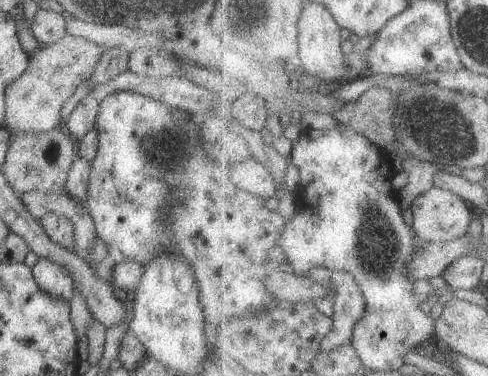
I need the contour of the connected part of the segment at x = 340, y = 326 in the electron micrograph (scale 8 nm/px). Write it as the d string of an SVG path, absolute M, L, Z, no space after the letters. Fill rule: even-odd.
M335 272L334 284L338 293L334 301L334 329L323 341L322 353L332 353L338 347L353 345L355 329L368 311L366 295L352 273Z

